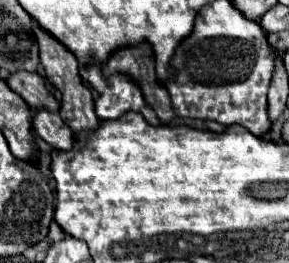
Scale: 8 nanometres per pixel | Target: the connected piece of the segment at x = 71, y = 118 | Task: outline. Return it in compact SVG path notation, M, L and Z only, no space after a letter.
M34 23L34 35L38 39L38 45L40 45L40 63L46 71L46 79L62 93L62 109L60 109L60 115L64 119L64 123L74 131L74 133L80 133L80 131L92 131L98 127L98 117L94 113L94 101L92 101L92 93L90 89L82 83L80 75L78 75L78 61L76 57L62 45L58 43L54 37L50 37L46 31L42 31L36 23Z

